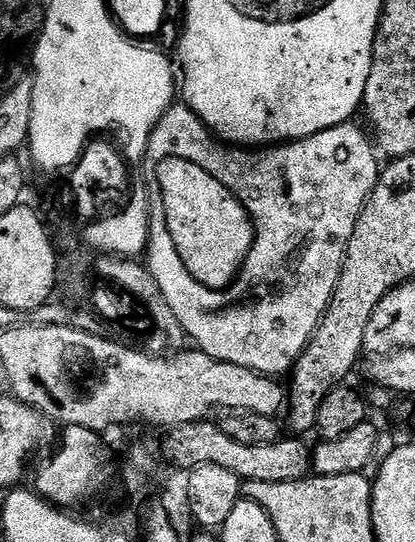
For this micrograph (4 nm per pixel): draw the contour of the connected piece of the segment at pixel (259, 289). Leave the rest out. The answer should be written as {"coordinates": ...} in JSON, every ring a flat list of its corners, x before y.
{"coordinates":[[173,104,167,109,165,116,161,116,157,128,153,128,151,139,147,145,147,151,145,153,146,161,151,164,156,164,161,160,165,160,166,157,180,157,183,160,189,160,192,164,197,164,205,172,209,172,214,179,219,180,233,196,239,199,240,204,247,210,248,216,251,218,254,226,255,240,234,282,226,289,211,290,205,285,198,283,189,274,189,269,185,268,185,264,181,262,181,258,177,254,177,248,174,247,173,239,169,234,169,228,166,227,165,212,163,209,156,209,152,213,151,229,147,231,147,248,145,251,146,268,150,272,153,280,156,281,157,288,161,290,161,294,165,298,166,303,169,304,169,307,173,308,173,313,179,321,180,331,184,335,187,333,195,341,192,343,198,349,202,350,203,353,213,356,217,360,225,360,229,364,237,364,241,368,255,370,259,374,280,376,279,374,283,373,283,375,286,375,294,367,295,361,305,352,305,348,311,342,312,336,317,332,317,328,329,308,329,300,333,296,335,285,341,276,343,257,347,251,349,240,353,236,353,228,357,228,357,220,361,216,361,212,365,208,365,204,369,200,373,188,379,183,381,162,378,162,380,159,377,157,376,147,373,145,372,139,366,133,363,135,355,125,356,123,354,121,342,122,340,126,334,126,325,132,317,132,308,138,299,138,296,142,288,142,286,144,272,144,266,148,232,148,228,143,219,141,207,129,206,124,186,104]]}

